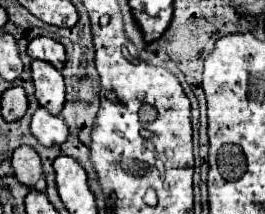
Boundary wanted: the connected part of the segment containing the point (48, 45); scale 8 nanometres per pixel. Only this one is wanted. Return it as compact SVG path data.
M36 37L30 41L28 45L28 55L32 59L40 59L46 61L50 65L54 65L56 69L62 69L66 63L66 49L62 43L48 39L48 37Z

